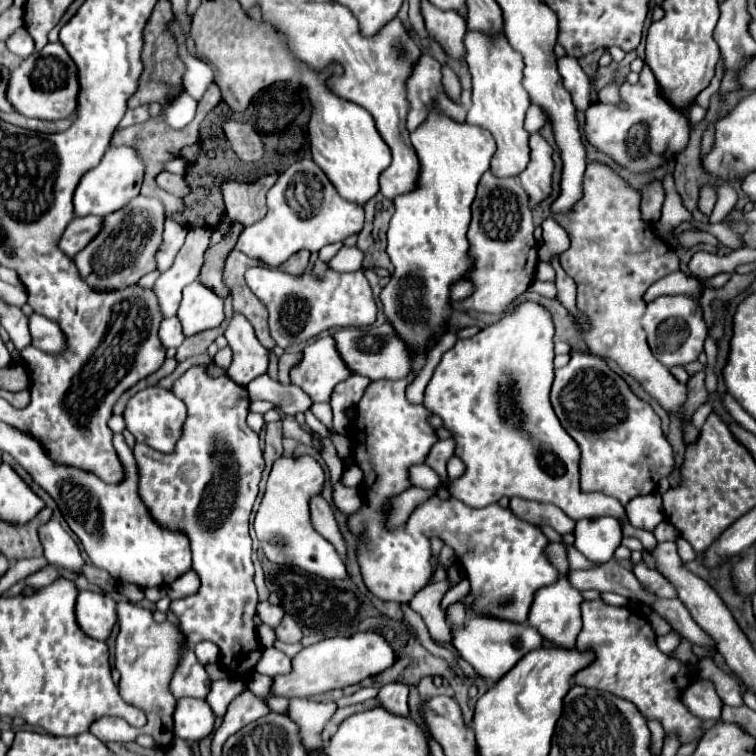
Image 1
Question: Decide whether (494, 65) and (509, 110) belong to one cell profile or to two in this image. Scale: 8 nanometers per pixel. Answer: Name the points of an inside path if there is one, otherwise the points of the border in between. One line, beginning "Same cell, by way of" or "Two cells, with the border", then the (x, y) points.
Same cell, by way of (502, 88)

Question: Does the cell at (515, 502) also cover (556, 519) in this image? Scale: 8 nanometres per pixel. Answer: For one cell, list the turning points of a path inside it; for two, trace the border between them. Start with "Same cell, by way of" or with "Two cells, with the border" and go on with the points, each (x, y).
Same cell, by way of (536, 510)

